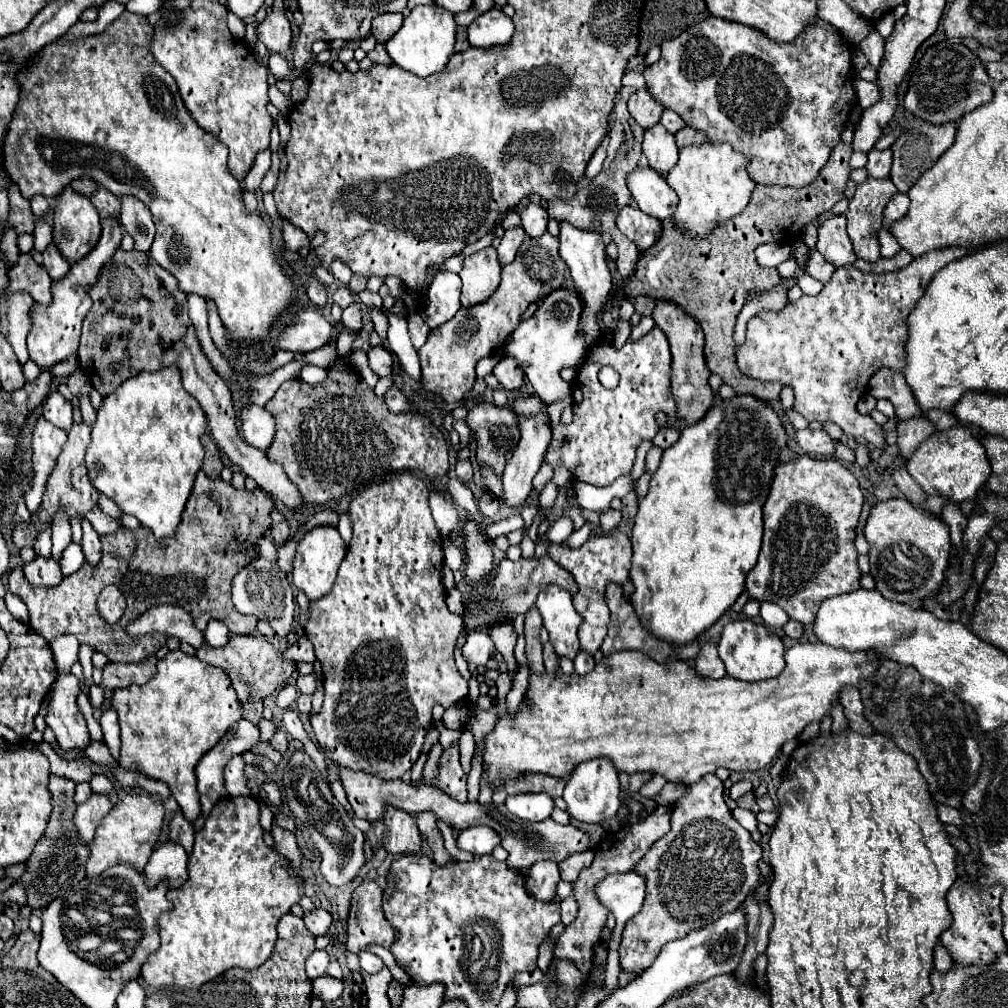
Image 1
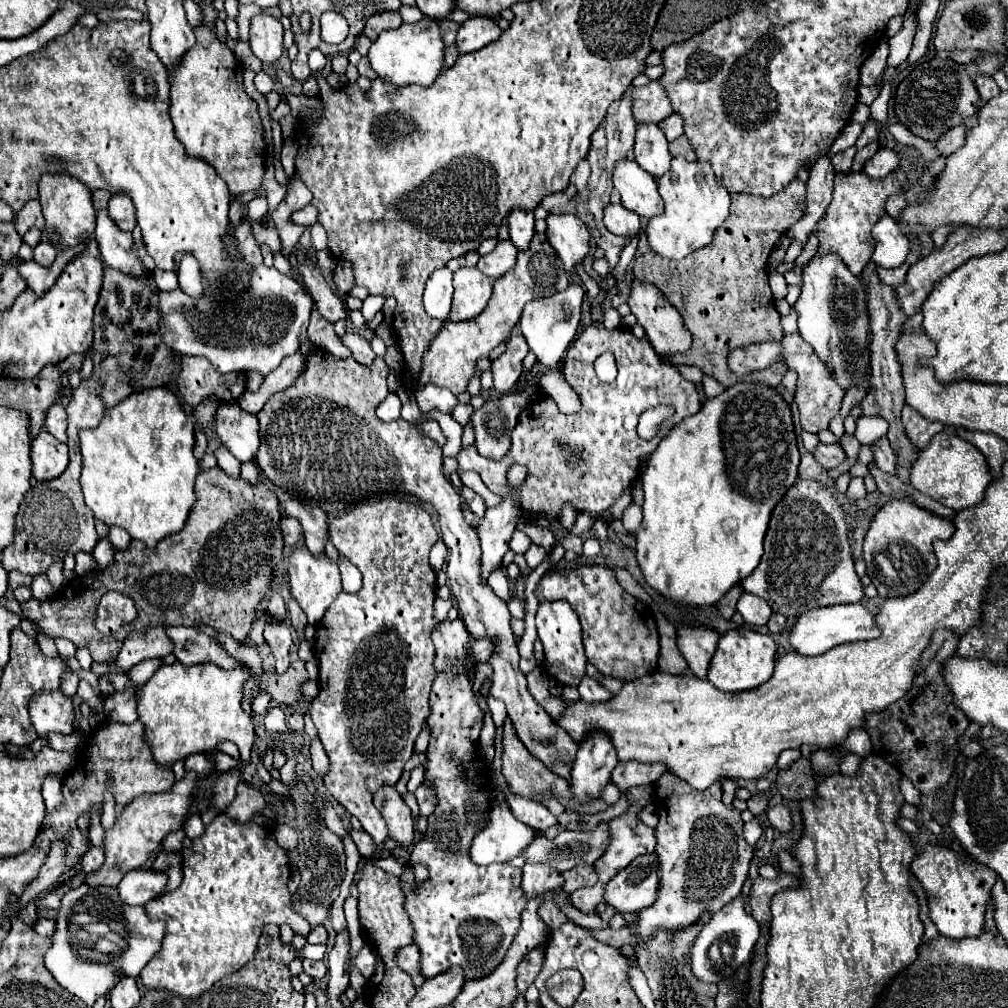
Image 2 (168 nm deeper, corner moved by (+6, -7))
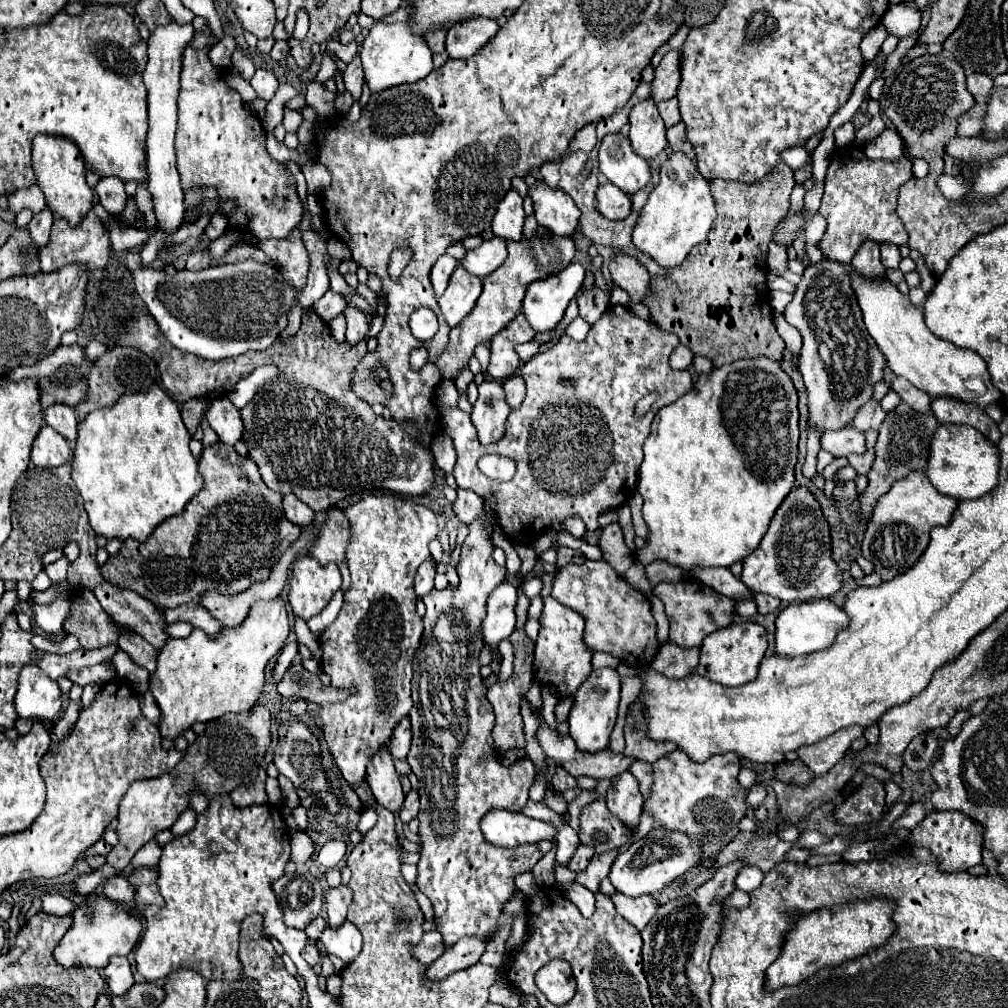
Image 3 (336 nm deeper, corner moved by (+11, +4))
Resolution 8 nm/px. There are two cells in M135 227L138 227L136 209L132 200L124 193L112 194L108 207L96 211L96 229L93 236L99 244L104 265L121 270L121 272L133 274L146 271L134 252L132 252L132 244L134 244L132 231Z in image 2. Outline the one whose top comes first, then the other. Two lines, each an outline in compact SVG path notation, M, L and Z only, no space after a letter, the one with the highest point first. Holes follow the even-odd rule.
M124 193L112 194L108 203L109 216L122 232L132 232L137 225L136 209L129 196Z
M108 207L96 211L96 229L93 236L99 244L104 265L133 274L146 271L132 252L132 232L120 230L109 216Z

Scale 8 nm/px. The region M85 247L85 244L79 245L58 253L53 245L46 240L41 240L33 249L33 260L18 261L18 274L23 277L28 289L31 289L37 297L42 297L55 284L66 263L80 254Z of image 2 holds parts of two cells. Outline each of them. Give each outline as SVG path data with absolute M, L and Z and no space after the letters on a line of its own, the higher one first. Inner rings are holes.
M46 240L39 241L39 244L33 249L33 252L35 262L43 266L43 268L51 267L58 255L58 251Z
M85 244L79 245L79 247L58 253L53 265L49 268L43 268L34 259L27 262L18 261L18 274L23 277L28 289L31 289L37 297L42 297L55 284L66 263L80 254L85 247Z

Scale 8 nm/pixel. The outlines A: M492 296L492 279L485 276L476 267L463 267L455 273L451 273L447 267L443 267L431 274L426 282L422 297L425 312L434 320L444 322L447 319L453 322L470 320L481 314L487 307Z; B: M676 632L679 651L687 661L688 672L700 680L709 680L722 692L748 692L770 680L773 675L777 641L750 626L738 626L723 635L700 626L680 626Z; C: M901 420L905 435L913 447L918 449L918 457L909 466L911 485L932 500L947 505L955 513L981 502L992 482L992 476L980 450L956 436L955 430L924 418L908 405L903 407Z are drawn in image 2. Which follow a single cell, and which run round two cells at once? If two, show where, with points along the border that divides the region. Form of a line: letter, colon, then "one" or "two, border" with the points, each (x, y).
A: two, border (453, 274), (451, 277), (453, 292), (449, 318)
B: two, border (720, 635), (708, 665), (706, 679)
C: two, border (944, 427), (923, 449), (918, 451)

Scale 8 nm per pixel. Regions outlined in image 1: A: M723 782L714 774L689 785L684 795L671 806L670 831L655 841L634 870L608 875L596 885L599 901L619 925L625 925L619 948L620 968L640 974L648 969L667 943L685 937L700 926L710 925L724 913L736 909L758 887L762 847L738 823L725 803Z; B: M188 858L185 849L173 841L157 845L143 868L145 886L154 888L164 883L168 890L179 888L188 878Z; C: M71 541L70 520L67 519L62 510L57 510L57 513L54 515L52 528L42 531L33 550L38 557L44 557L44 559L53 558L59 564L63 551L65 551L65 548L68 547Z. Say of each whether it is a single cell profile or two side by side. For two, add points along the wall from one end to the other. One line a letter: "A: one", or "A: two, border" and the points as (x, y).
A: two, border (634, 870), (645, 877), (645, 895), (640, 909), (625, 924)
B: one
C: two, border (51, 529), (51, 543), (52, 557)

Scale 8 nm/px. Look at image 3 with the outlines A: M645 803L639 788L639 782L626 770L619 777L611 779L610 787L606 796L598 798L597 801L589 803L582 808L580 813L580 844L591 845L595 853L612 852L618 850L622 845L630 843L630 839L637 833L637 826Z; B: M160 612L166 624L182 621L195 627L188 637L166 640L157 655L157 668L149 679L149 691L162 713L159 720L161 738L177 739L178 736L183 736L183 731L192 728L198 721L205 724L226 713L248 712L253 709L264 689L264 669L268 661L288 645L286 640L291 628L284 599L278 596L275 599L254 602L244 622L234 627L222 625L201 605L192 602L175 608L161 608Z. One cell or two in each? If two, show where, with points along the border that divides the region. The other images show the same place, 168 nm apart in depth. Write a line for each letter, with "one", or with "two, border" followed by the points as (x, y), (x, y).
A: two, border (604, 797), (605, 804), (613, 815), (630, 827), (636, 828)
B: two, border (224, 627), (213, 634), (201, 628), (195, 628)

